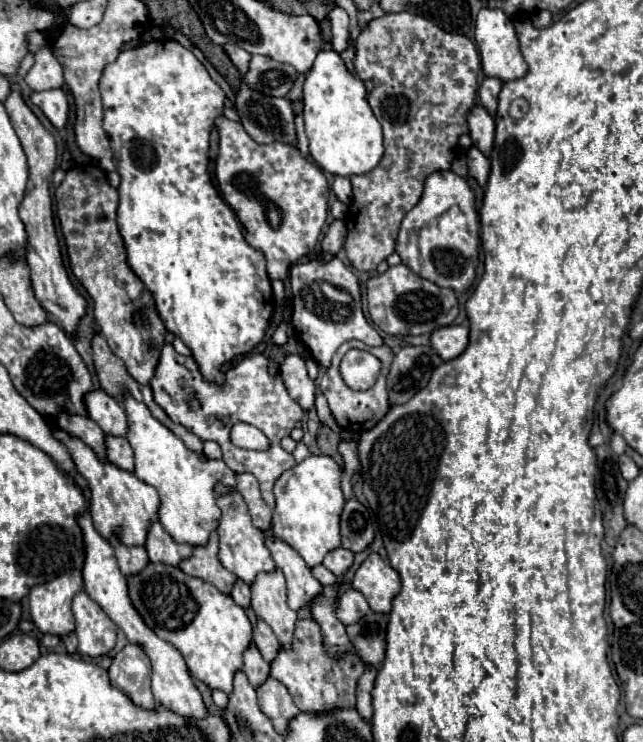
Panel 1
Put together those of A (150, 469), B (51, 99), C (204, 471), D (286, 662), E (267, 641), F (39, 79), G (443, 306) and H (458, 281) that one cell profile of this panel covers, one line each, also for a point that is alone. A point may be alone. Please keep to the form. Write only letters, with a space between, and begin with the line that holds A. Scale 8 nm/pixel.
A C
B
D
E
F
G
H

